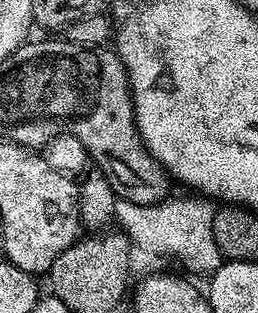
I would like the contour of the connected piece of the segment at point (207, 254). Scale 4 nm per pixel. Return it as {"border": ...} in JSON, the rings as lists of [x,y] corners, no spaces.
{"border":[[[170,196],[155,204],[135,204],[124,200],[117,203],[116,225],[126,234],[130,243],[149,254],[158,254],[161,258],[174,258],[190,275],[205,274],[211,276],[223,265],[219,244],[215,244],[213,216],[215,206],[204,196],[176,198]]]}

